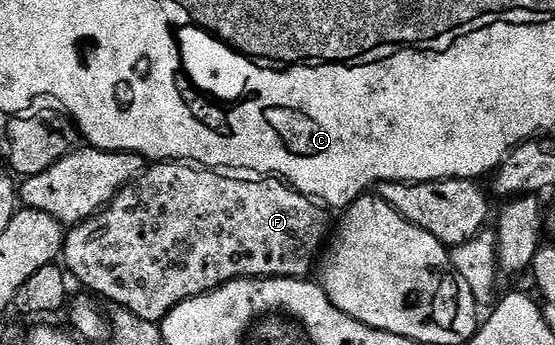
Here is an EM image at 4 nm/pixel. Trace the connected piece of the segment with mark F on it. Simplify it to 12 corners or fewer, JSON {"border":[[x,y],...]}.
{"border":[[153,163],[66,232],[76,284],[160,323],[308,278],[326,210],[275,177]]}

